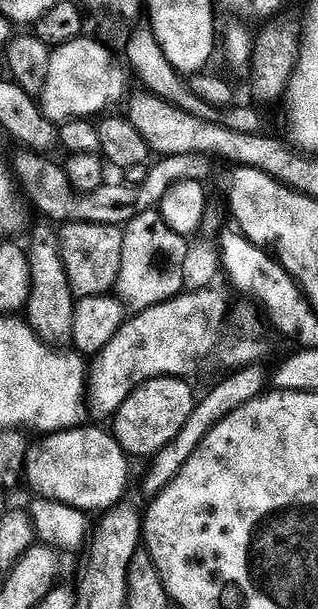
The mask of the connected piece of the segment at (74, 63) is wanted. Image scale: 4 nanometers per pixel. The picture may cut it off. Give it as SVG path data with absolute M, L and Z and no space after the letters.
M86 39L69 40L67 44L57 45L50 53L48 74L40 93L40 107L43 114L59 126L67 120L97 117L110 110L105 108L120 103L122 99L123 103L131 91L131 73L118 65L117 58L100 41Z

